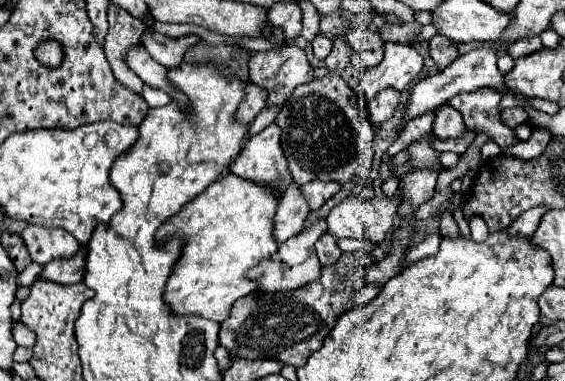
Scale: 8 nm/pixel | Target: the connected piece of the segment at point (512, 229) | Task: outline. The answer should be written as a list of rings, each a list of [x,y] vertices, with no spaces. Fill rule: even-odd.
[[[537,206],[537,208],[531,208],[529,212],[523,212],[505,232],[507,234],[511,234],[511,236],[533,236],[535,234],[535,230],[537,230],[537,226],[539,226],[539,218],[547,212],[549,208],[545,208],[545,206]]]

